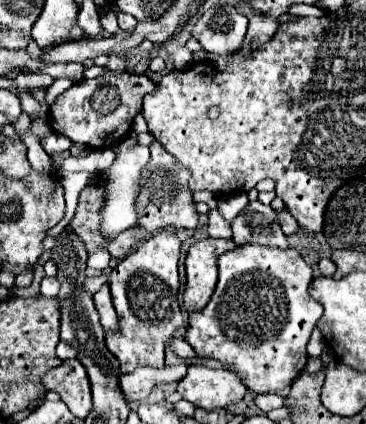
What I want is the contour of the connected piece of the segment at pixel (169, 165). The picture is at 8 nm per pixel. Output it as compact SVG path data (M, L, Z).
M153 141L149 145L149 149L151 149L151 159L149 159L147 167L143 169L141 191L139 191L139 199L137 199L139 223L133 229L127 229L127 231L119 233L119 237L115 237L115 239L111 239L107 243L107 251L115 259L123 259L141 241L145 241L149 235L153 235L155 231L159 231L163 227L175 227L175 229L195 229L197 227L199 215L195 211L195 203L191 199L191 191L187 189L189 171L181 169L177 165L177 161L163 149L163 145L159 141Z

